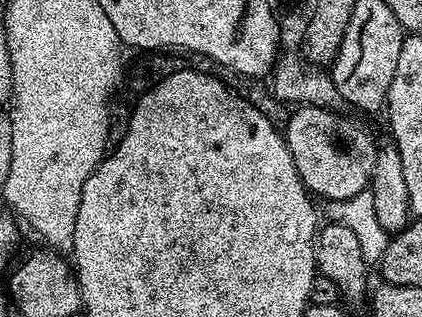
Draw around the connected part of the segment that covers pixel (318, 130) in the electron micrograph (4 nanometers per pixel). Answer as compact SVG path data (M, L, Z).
M300 105L299 110L287 122L285 137L287 147L293 156L293 164L299 173L299 179L307 187L312 195L320 194L323 200L345 201L357 196L363 190L368 189L373 176L373 164L375 163L375 152L377 142L371 139L371 134L355 118L346 118L343 112L327 110L323 106Z

